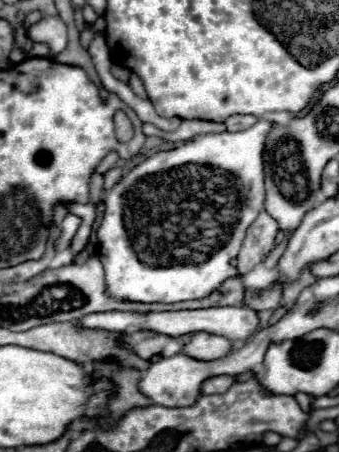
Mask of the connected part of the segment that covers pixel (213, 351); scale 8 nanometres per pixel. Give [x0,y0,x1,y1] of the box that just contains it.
[183,333,233,361]

